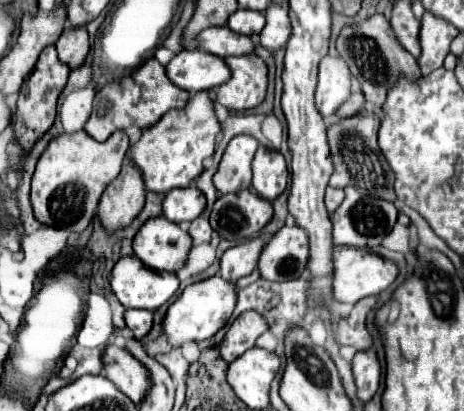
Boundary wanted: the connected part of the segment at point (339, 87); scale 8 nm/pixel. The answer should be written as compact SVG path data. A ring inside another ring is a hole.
M325 56L319 64L319 84L315 90L315 104L323 116L333 116L349 98L351 72L339 56Z

